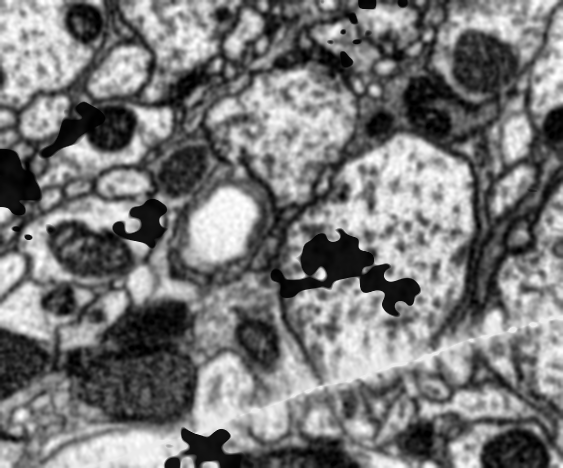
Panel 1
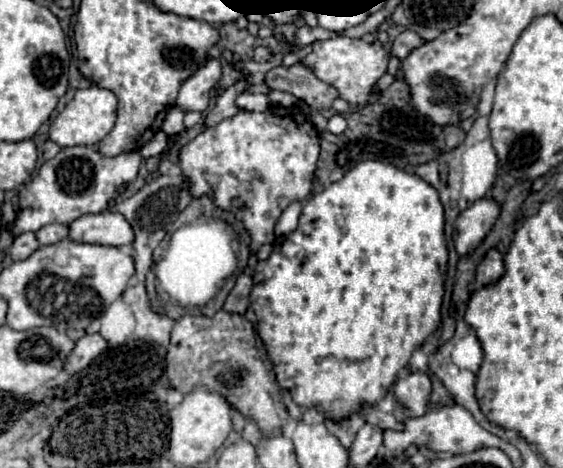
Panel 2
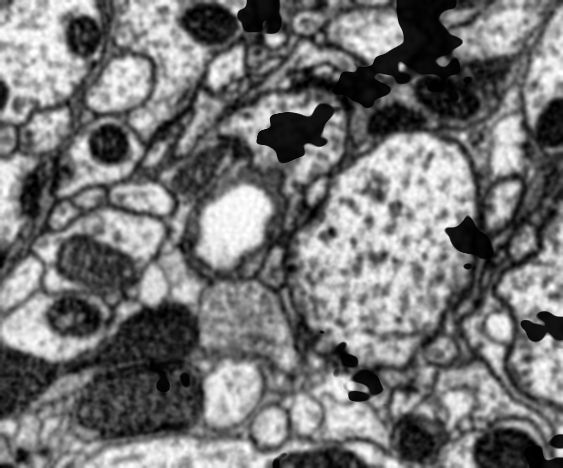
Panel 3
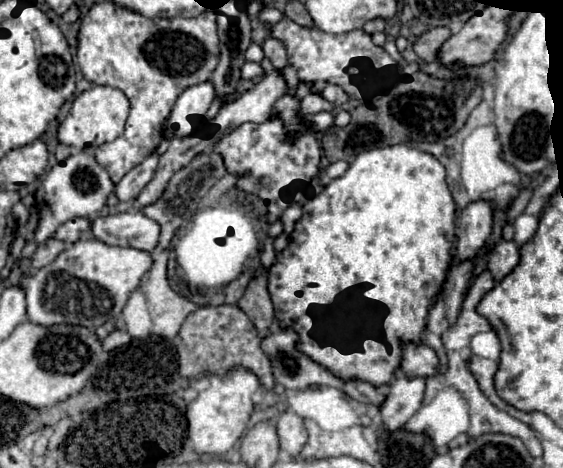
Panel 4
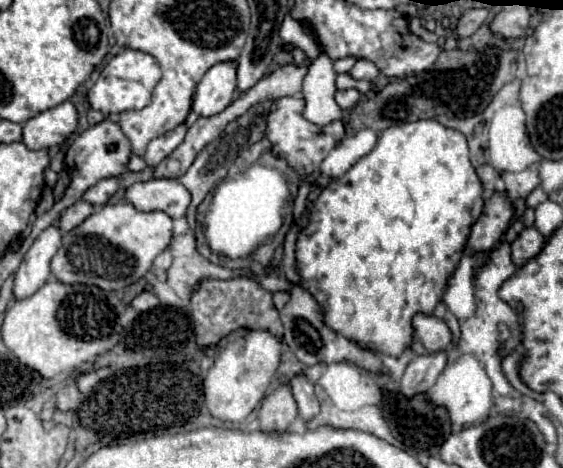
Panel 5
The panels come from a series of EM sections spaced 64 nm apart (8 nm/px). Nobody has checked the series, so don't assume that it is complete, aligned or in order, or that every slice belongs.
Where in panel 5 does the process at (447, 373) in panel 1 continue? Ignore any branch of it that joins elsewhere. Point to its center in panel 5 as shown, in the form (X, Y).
(431, 334)

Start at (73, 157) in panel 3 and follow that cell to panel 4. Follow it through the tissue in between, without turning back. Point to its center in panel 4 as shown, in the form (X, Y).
(78, 188)

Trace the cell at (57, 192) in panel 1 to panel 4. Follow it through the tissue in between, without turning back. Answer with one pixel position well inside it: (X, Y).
(45, 254)

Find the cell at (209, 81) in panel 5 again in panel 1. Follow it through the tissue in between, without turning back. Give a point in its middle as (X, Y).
(251, 24)

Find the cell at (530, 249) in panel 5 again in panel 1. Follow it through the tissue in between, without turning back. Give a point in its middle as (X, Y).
(519, 238)

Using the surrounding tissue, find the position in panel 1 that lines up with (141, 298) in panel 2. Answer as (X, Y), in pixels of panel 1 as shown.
(171, 254)

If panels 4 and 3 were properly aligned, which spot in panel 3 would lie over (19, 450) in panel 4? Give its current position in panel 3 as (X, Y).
(33, 412)

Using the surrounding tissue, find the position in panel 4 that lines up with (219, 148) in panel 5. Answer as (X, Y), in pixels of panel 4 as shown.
(193, 178)

